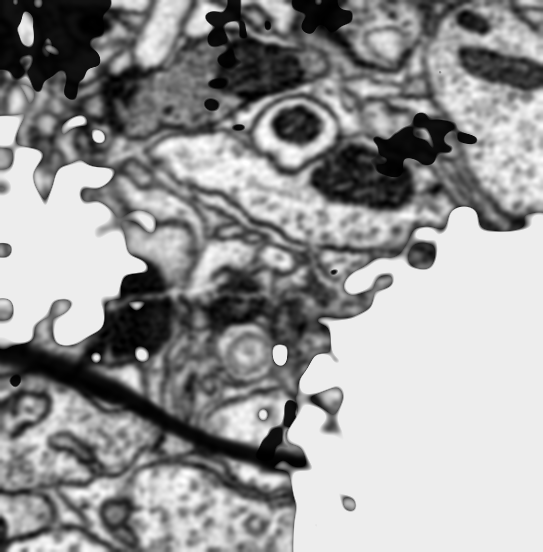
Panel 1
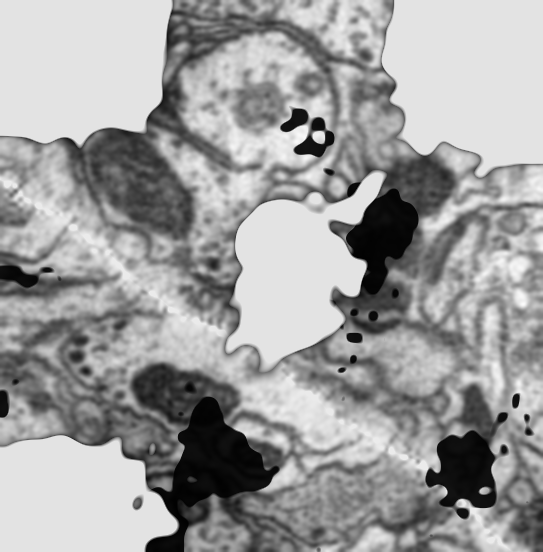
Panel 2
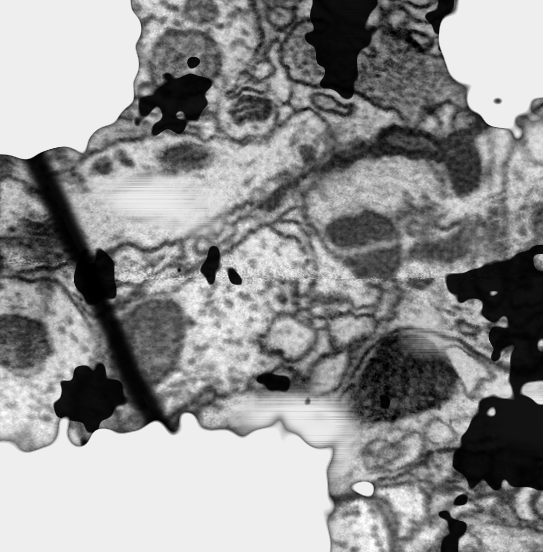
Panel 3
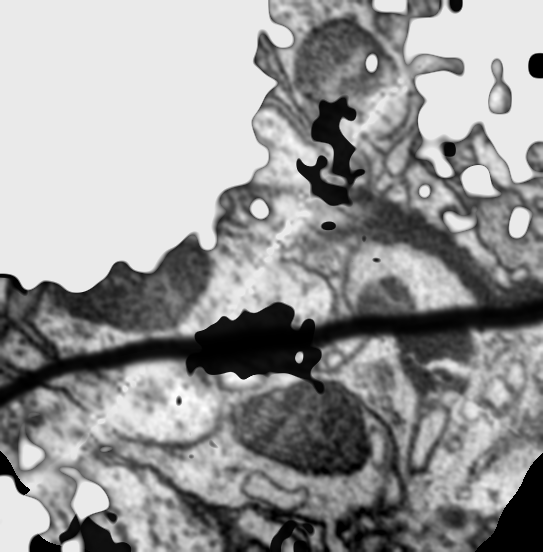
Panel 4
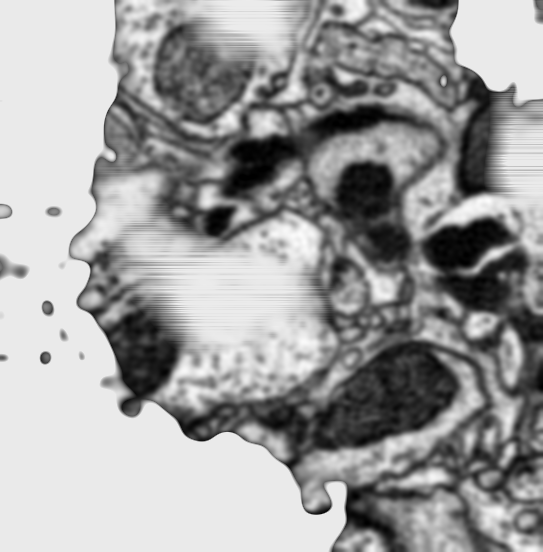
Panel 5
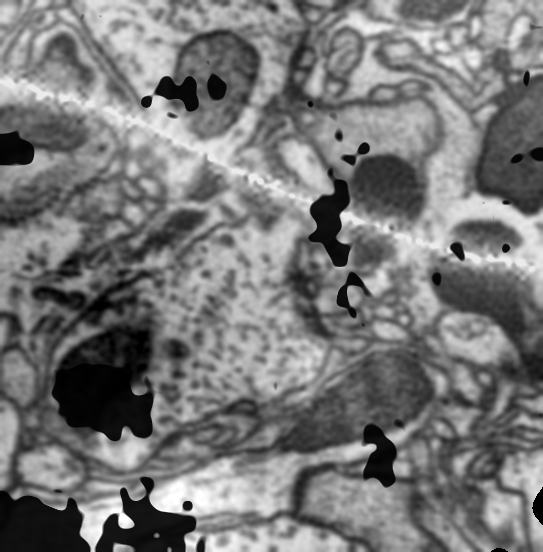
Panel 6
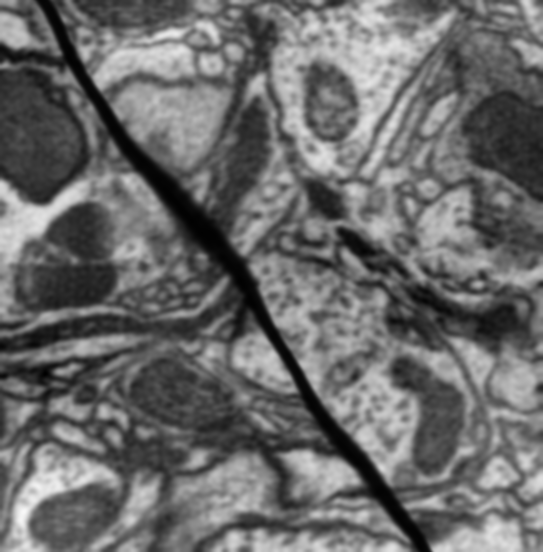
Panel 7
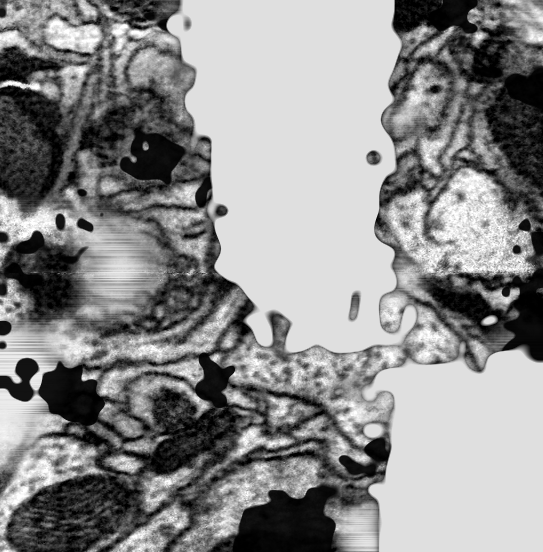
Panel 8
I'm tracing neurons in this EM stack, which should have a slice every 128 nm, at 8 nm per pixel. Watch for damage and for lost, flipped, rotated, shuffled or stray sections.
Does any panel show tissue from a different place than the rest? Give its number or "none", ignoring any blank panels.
none

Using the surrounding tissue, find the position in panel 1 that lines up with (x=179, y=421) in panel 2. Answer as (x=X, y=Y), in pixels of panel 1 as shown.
(x=361, y=150)

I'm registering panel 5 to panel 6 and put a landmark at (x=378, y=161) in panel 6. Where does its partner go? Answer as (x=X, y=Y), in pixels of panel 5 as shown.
(x=367, y=157)

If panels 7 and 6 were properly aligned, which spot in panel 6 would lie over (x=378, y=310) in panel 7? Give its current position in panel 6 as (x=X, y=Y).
(x=143, y=300)

